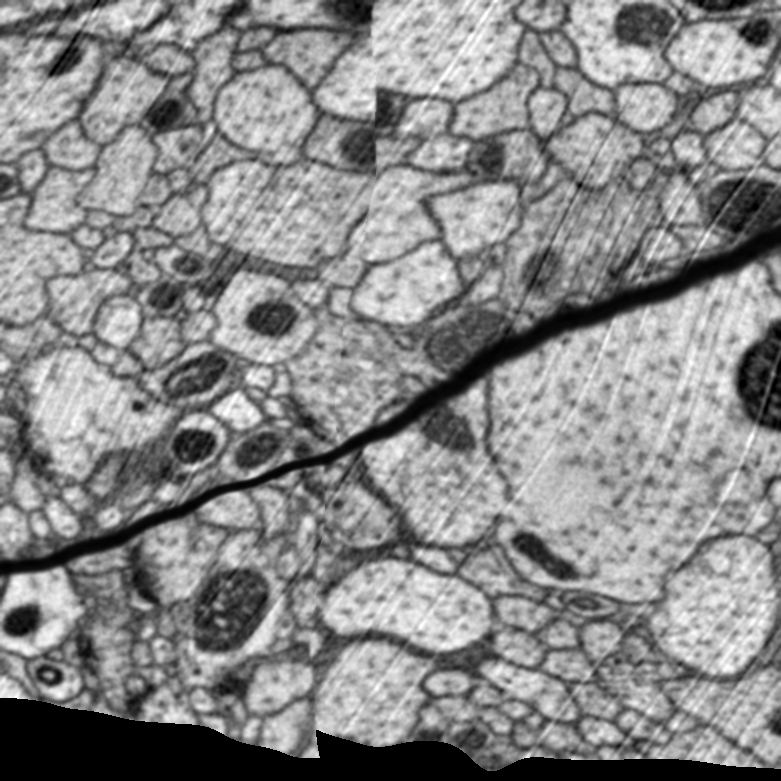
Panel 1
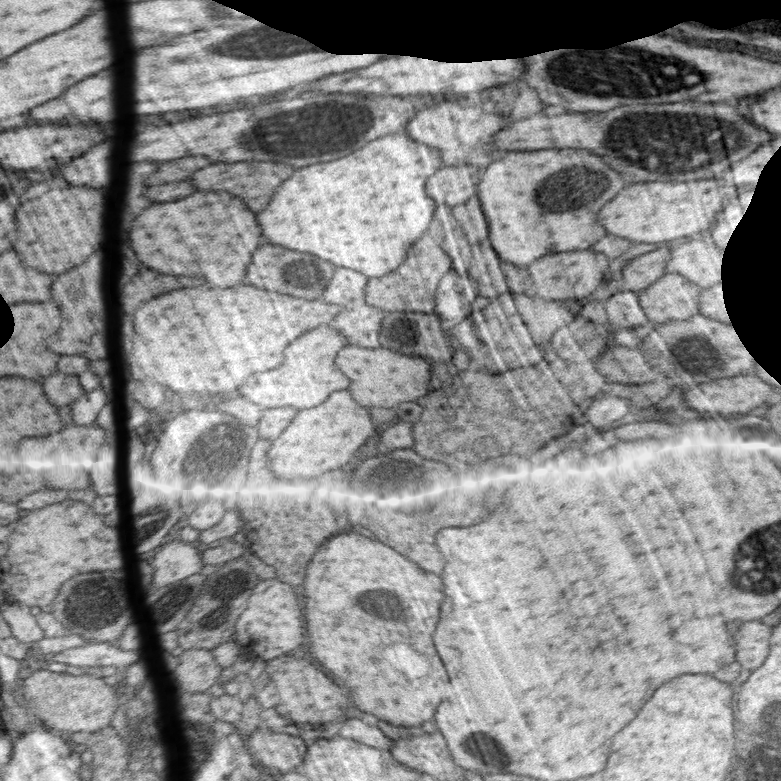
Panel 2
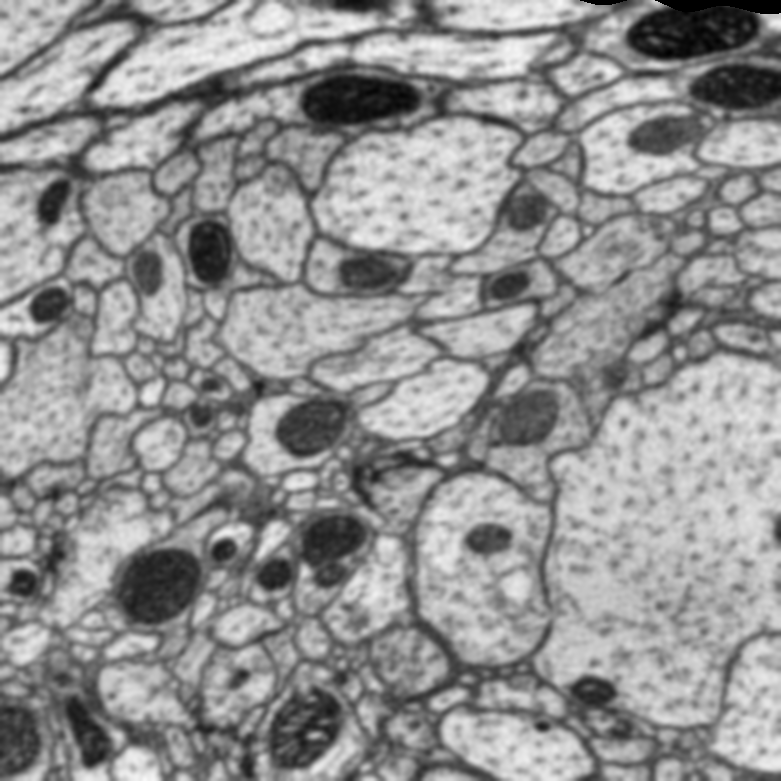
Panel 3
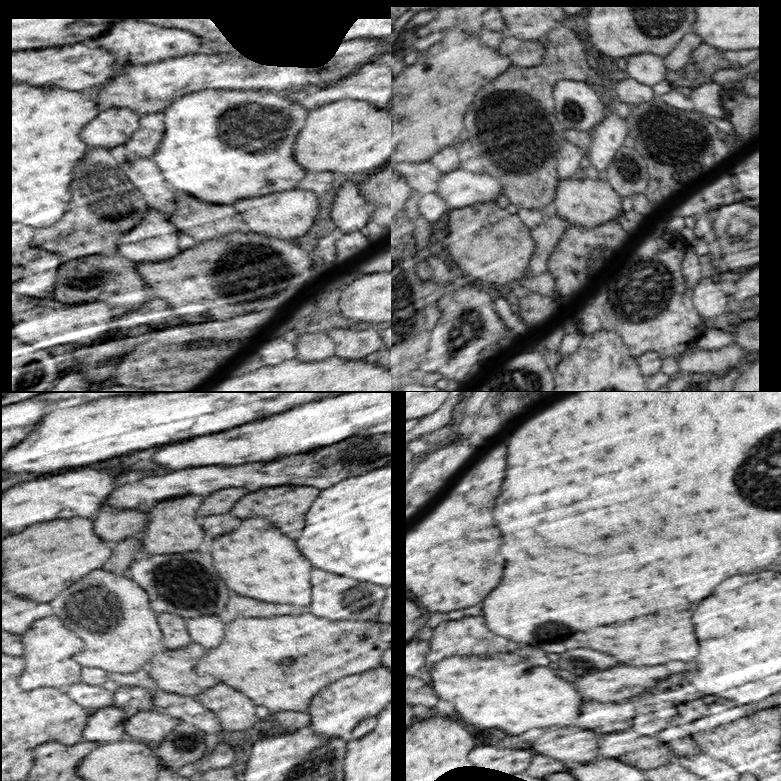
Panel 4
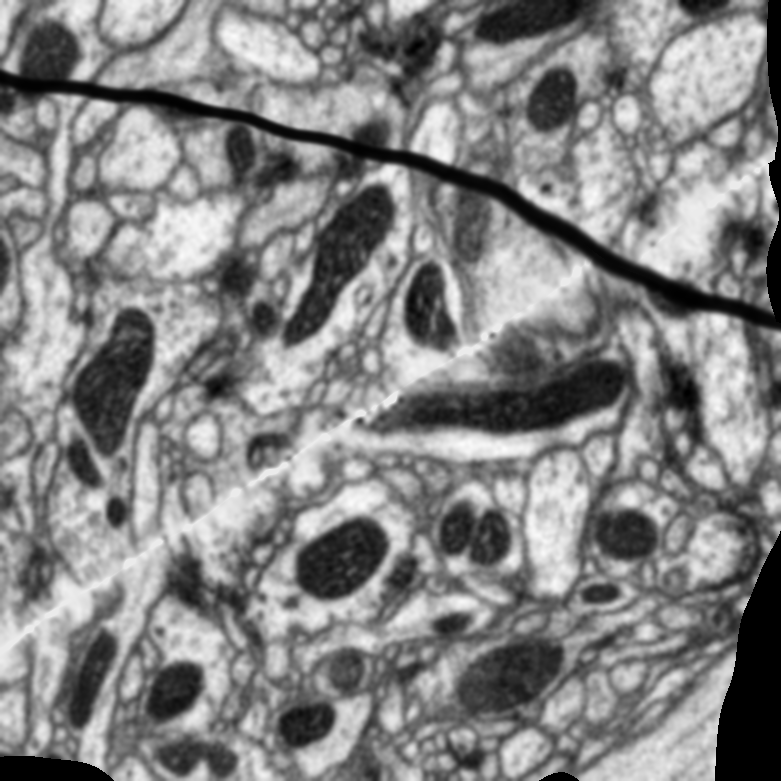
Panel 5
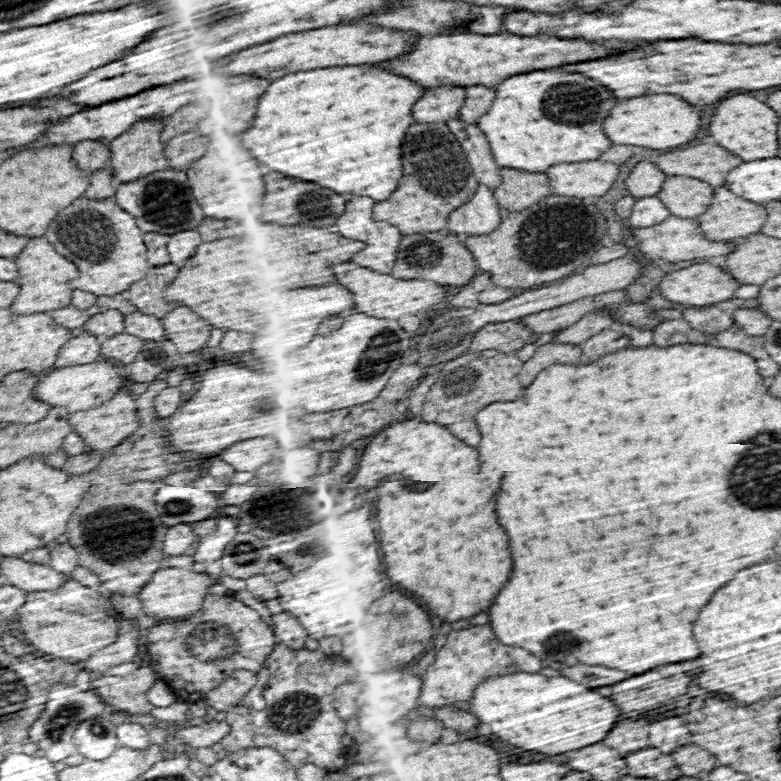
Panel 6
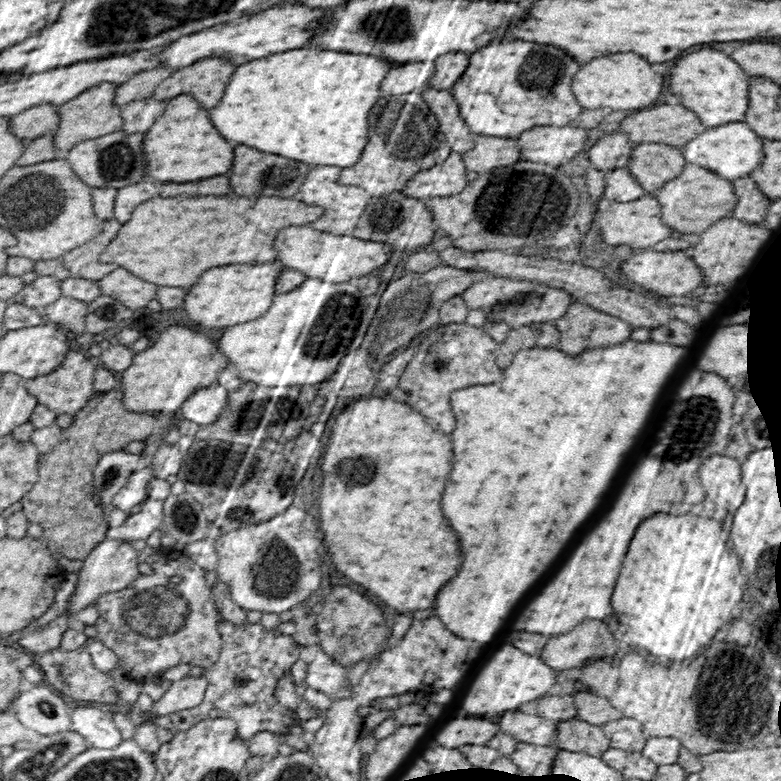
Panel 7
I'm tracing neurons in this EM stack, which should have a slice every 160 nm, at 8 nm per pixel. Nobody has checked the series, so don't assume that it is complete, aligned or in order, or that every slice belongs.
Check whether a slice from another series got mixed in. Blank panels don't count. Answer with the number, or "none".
5

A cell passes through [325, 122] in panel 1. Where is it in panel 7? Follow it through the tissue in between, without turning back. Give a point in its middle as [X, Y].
[255, 175]

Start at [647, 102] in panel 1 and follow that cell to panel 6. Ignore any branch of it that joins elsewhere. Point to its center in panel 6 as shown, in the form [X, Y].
[588, 181]

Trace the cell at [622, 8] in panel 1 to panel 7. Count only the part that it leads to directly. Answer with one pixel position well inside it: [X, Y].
[511, 86]

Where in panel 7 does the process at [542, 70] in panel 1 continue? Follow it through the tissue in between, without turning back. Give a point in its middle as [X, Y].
[443, 104]

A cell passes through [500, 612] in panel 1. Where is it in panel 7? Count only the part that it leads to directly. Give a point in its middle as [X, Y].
[592, 639]

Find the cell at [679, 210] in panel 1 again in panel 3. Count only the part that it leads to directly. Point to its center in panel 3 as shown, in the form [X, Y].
[702, 271]

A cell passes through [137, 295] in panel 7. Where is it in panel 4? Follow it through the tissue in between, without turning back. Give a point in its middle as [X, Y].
[236, 710]

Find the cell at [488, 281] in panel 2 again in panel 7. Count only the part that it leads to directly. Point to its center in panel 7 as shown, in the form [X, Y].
[491, 153]

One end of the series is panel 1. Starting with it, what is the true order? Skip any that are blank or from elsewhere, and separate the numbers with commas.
1, 2, 3, 4, 6, 7

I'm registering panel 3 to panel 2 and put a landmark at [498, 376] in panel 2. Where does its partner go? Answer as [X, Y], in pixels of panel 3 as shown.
[616, 282]

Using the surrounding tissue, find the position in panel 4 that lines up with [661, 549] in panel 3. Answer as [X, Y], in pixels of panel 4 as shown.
[631, 490]

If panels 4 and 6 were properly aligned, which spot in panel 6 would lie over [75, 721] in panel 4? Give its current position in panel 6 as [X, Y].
[68, 342]

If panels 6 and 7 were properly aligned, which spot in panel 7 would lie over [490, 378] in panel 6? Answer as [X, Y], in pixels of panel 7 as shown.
[467, 355]

